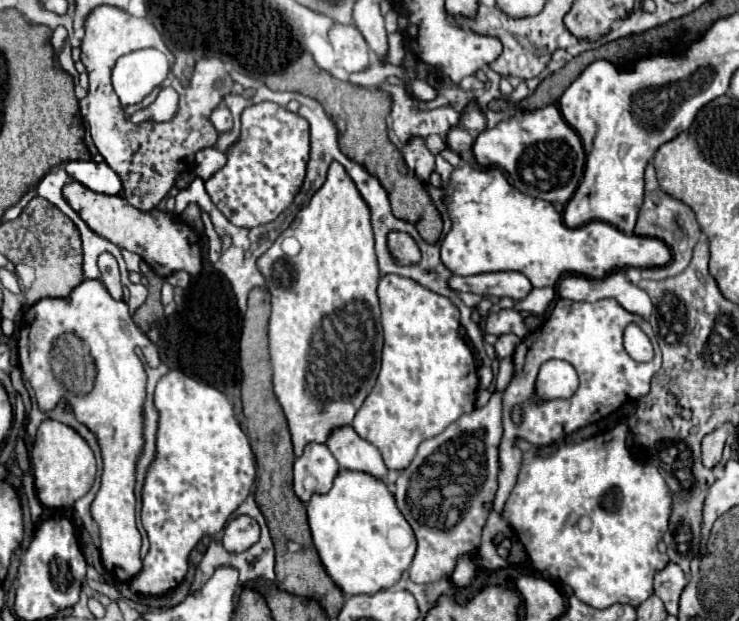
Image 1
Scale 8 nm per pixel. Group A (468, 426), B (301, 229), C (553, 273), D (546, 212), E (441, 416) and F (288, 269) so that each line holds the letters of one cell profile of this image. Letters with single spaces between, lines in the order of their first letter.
A
B F
C D
E

